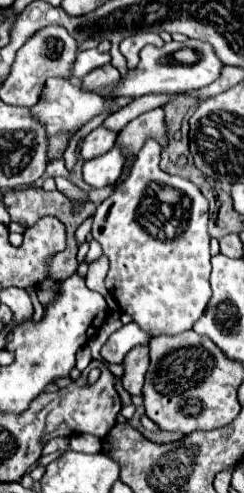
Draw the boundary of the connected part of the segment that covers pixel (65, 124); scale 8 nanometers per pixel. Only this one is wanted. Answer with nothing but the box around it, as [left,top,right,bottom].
[31,78,111,134]

